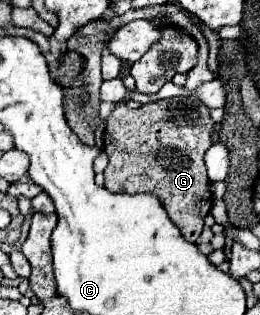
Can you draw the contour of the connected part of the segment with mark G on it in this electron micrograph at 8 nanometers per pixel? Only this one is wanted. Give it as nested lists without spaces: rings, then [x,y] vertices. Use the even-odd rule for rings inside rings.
[[[196,96],[160,100],[144,104],[138,110],[118,102],[106,120],[104,132],[106,154],[110,158],[104,170],[104,188],[110,188],[110,192],[150,192],[158,196],[182,236],[188,242],[196,242],[204,218],[214,204],[204,164],[204,154],[212,146],[212,134],[214,120],[210,118],[210,110]]]

